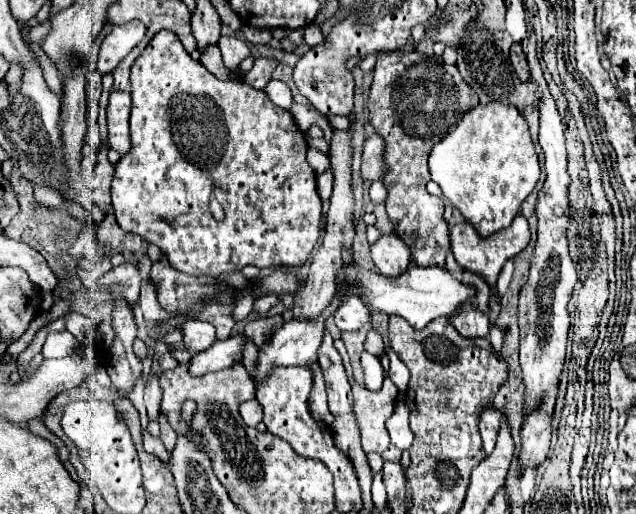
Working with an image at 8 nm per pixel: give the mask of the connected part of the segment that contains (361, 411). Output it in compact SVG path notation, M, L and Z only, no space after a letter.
M348 372L348 376L350 376L350 384L352 384L352 394L354 394L354 414L356 414L356 420L360 426L362 448L366 454L368 452L382 454L390 444L384 422L394 412L394 400L396 400L398 388L390 378L386 378L380 392L370 392L370 390L358 386L350 372Z

